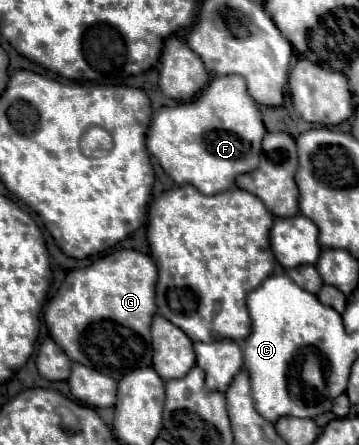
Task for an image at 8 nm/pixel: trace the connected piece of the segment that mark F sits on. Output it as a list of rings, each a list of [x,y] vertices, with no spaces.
[[[225,75],[215,77],[195,101],[159,109],[147,133],[147,151],[157,157],[175,183],[193,183],[203,195],[215,195],[231,189],[237,175],[257,169],[265,133],[261,113],[257,103],[249,99],[245,79]]]

